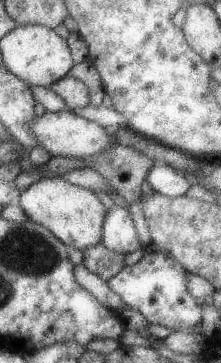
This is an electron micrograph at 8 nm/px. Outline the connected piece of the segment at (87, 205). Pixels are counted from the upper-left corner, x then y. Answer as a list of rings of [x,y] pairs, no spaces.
[[[63,177],[41,179],[21,192],[19,204],[36,223],[51,229],[66,245],[84,251],[103,243],[108,208],[92,190],[73,184]]]

